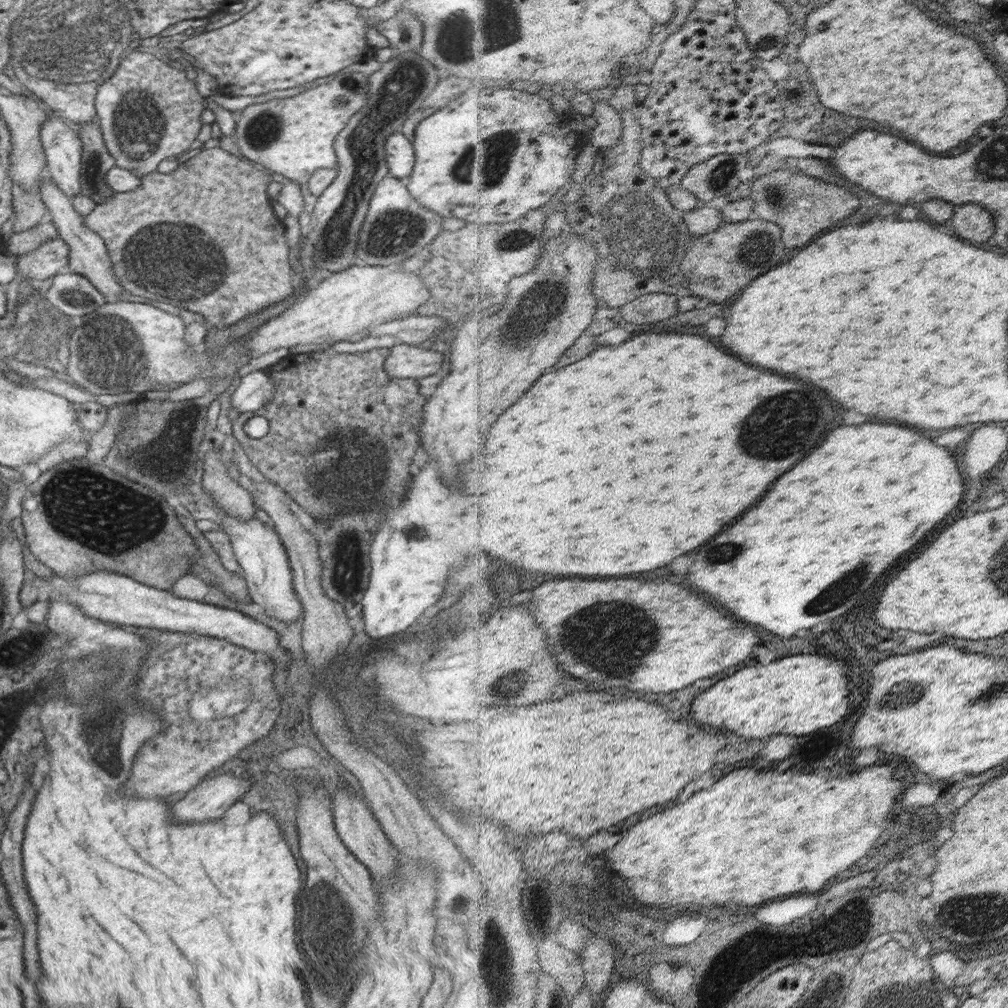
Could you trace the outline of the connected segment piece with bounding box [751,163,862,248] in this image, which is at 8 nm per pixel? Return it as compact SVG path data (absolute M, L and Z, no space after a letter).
M781 163L773 172L751 181L751 190L756 217L778 222L784 228L784 242L788 248L810 244L818 234L856 214L862 206L862 200L856 194L840 188L838 184L828 184L805 173L794 173Z

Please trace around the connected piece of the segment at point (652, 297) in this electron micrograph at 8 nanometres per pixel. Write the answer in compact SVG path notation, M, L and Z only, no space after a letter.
M668 293L645 294L622 308L629 323L649 324L670 320L680 313L679 296Z

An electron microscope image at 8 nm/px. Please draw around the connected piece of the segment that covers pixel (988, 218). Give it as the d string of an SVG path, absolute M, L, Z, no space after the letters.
M960 204L954 208L954 230L970 242L986 242L994 234L994 220L988 210L976 204Z

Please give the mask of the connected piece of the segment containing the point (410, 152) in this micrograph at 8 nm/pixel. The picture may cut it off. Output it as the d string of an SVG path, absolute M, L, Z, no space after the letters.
M400 132L385 140L385 157L389 168L388 176L407 178L414 168L414 147Z

